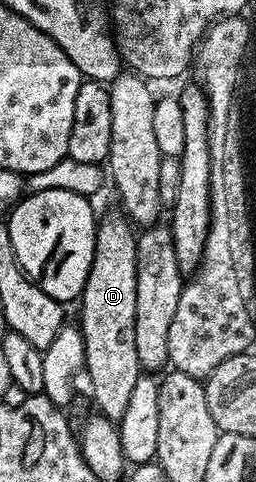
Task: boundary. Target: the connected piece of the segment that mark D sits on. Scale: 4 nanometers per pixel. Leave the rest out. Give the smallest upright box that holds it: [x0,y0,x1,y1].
[80,214,140,420]

